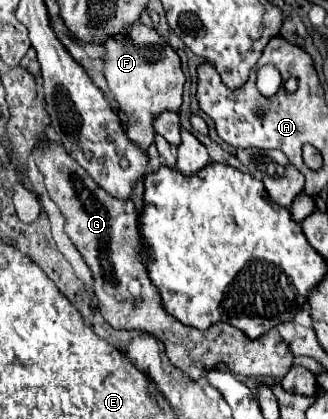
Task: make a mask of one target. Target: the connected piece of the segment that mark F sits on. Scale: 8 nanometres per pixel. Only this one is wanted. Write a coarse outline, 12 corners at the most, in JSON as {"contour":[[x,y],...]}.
{"contour":[[134,23],[110,39],[104,75],[148,149],[152,119],[182,105],[180,57],[158,31]]}

